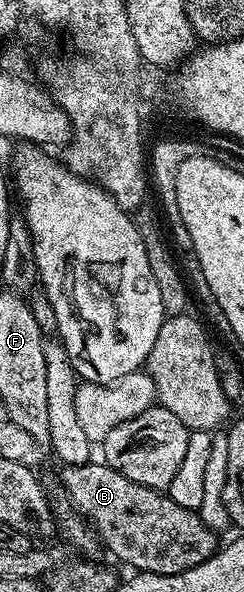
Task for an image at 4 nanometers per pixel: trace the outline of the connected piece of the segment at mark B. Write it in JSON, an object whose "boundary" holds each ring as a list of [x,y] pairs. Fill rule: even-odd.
{"boundary":[[[90,461],[78,467],[65,467],[61,483],[69,494],[72,510],[89,523],[96,532],[102,548],[109,550],[117,559],[122,559],[134,572],[150,571],[156,575],[183,573],[203,561],[207,561],[218,550],[218,536],[210,529],[200,515],[191,509],[183,509],[171,501],[168,494],[152,491],[150,487],[135,485],[121,473],[111,469],[104,461]]]}

